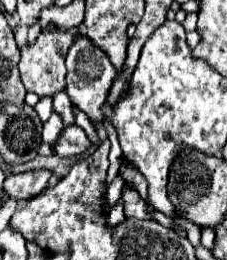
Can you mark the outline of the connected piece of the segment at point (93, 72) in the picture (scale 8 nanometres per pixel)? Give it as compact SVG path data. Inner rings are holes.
M78 36L78 42L74 42L74 46L70 48L70 52L66 56L66 68L68 68L66 94L70 96L70 102L90 118L90 122L94 124L100 140L104 140L108 134L106 134L106 130L102 126L102 120L104 120L102 106L104 106L108 90L110 90L110 86L112 86L112 82L116 78L114 66L106 58L106 54L102 54L102 50L92 46L92 42L86 36Z

